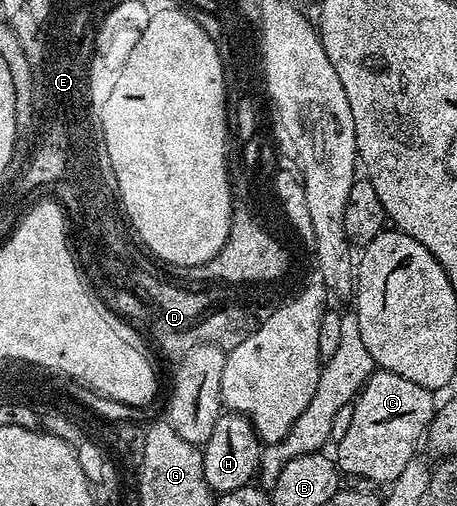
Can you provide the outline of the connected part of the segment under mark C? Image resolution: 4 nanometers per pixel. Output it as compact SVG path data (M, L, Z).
M375 368L374 372L362 385L349 410L350 422L338 441L336 464L346 477L363 476L379 483L391 483L404 470L408 461L419 452L418 444L423 444L430 420L434 418L436 408L435 394L429 389L420 387L420 383L412 383L412 379L404 379L404 375L396 375L387 369Z

